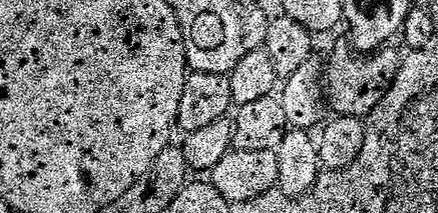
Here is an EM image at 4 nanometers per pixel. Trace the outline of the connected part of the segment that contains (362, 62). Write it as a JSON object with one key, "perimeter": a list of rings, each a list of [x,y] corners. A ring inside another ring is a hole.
{"perimeter":[[[351,47],[336,48],[332,52],[332,57],[326,60],[326,104],[333,108],[336,116],[358,116],[366,118],[377,106],[384,101],[388,95],[390,86],[396,81],[396,75],[402,63],[401,53],[381,50],[371,54],[361,54]]]}

